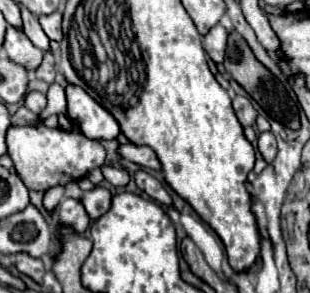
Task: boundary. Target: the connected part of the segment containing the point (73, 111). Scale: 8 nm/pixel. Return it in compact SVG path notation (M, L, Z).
M67 85L67 115L87 139L117 139L121 133L115 117L75 85Z

